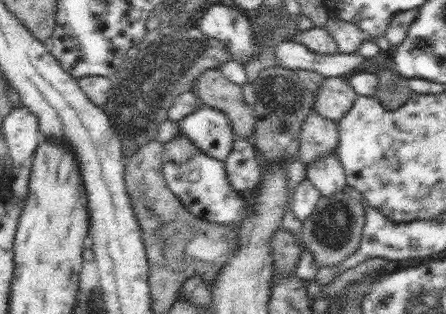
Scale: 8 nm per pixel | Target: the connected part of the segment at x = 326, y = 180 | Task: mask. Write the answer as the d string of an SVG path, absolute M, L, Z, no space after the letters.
M336 152L328 153L307 165L306 177L325 197L347 186L346 175Z

